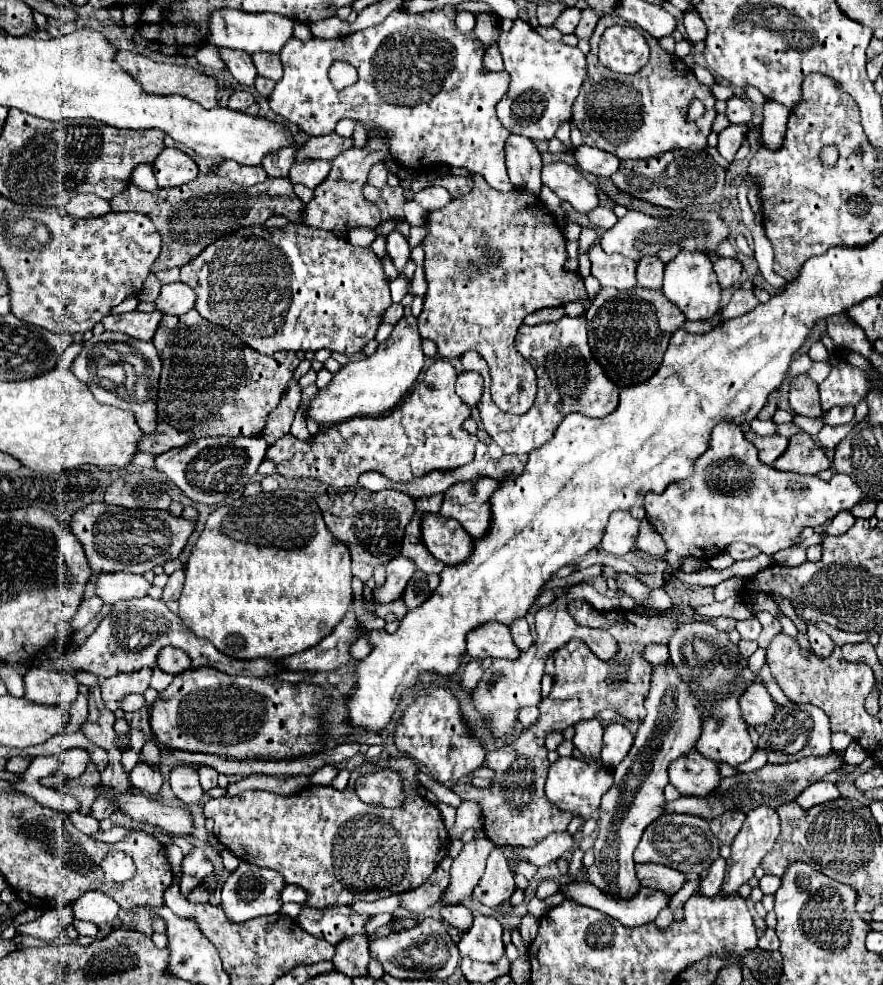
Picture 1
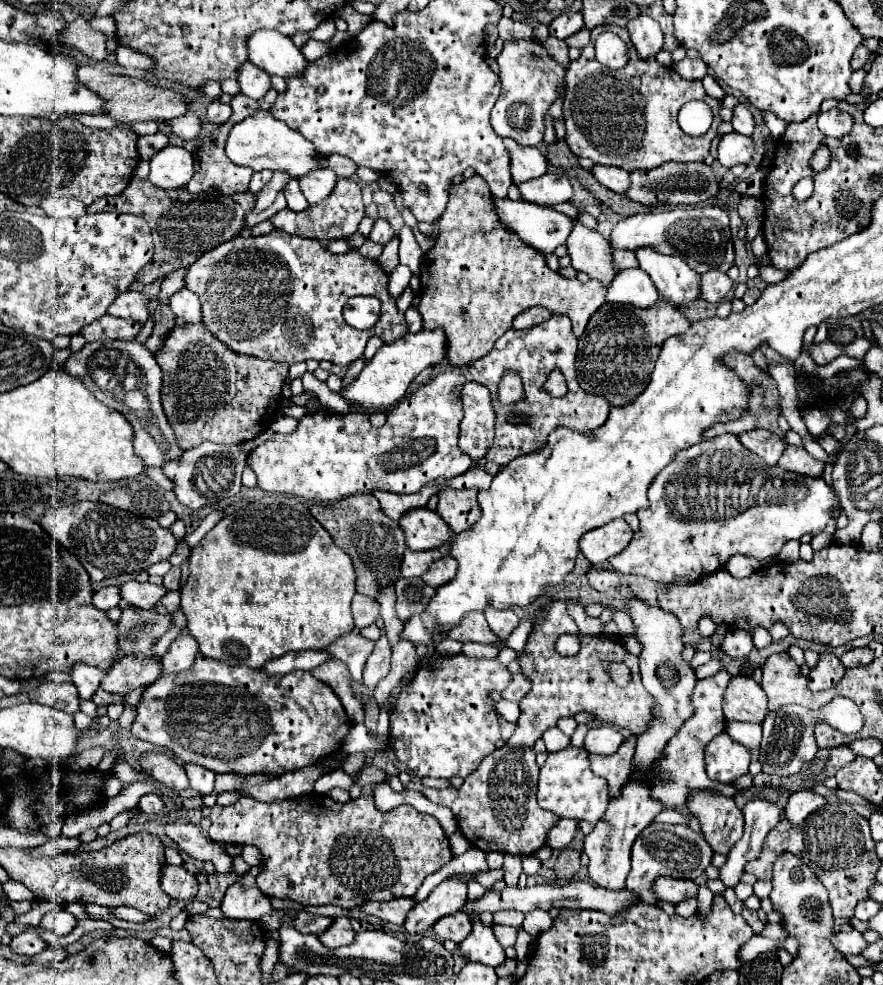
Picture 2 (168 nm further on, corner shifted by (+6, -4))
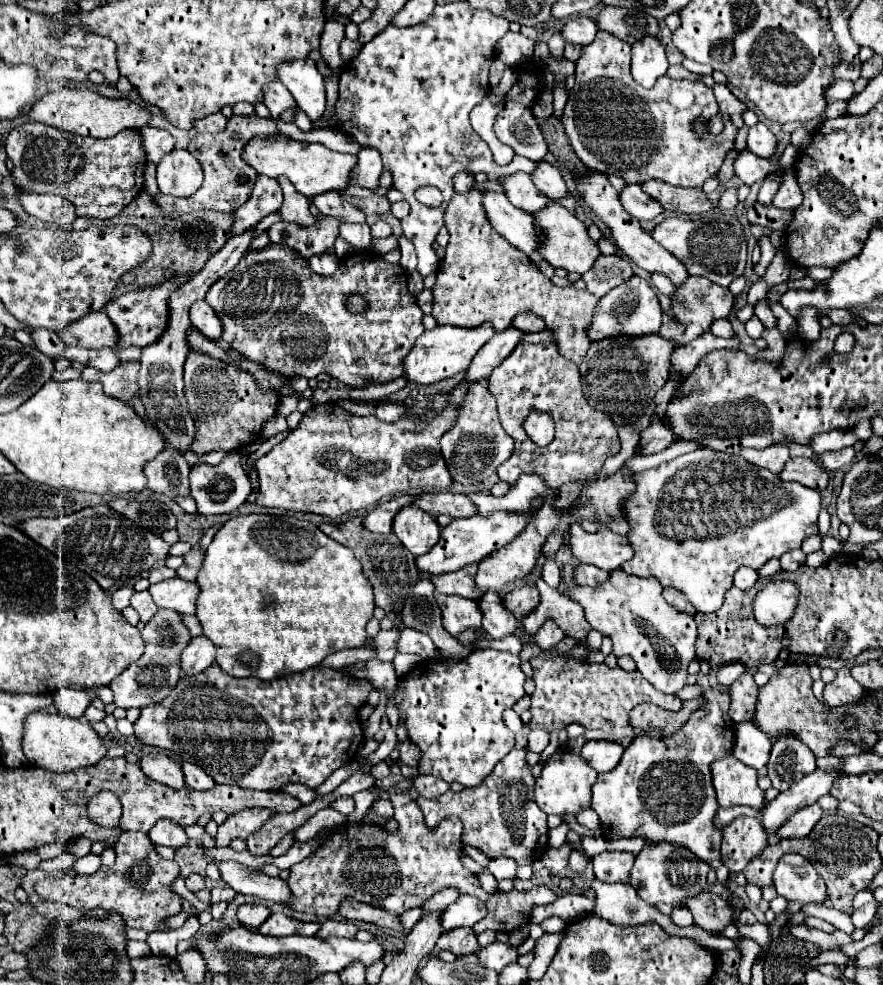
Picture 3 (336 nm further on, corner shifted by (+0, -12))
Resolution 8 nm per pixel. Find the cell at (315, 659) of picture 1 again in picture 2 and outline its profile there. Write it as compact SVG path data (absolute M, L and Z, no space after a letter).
M346 632L338 640L328 644L326 648L322 648L322 652L326 652L330 658L342 660L346 664L350 676L356 680L356 684L362 684L362 668L366 664L366 658L370 656L372 648L374 648L374 642L362 638L360 634Z

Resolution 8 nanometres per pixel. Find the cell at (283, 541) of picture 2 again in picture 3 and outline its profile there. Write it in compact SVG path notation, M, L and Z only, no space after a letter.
M250 514L250 516L236 516L230 518L228 522L222 524L222 528L216 532L214 540L210 542L208 550L206 550L206 560L202 570L198 572L198 586L202 588L202 594L198 596L198 610L196 616L200 618L200 624L204 628L204 634L214 642L214 646L218 648L216 654L216 662L220 664L220 668L236 678L244 678L244 676L256 676L260 680L274 680L280 676L290 676L290 674L298 674L304 672L308 668L318 666L326 656L330 656L332 652L338 652L342 648L356 648L358 644L366 642L366 622L372 618L374 614L374 592L372 592L372 584L370 580L364 576L360 562L354 558L354 552L338 542L334 542L332 538L328 538L324 532L318 530L318 526L314 526L308 520L298 520L298 518L272 518L272 516L260 516L260 514Z

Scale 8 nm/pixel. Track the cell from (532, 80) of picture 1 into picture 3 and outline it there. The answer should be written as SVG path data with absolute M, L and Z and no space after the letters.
M516 82L514 88L506 94L506 104L496 118L494 130L498 140L510 146L518 156L542 162L548 146L532 114L536 94L536 90L528 90L522 82Z

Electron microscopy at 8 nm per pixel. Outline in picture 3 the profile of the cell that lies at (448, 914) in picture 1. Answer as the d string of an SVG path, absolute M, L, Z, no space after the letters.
M456 928L456 930L444 932L444 934L440 936L440 940L436 942L436 946L438 946L440 950L450 950L450 952L454 952L458 958L468 956L468 954L474 954L474 952L478 950L476 936L474 936L474 932L470 932L468 928Z

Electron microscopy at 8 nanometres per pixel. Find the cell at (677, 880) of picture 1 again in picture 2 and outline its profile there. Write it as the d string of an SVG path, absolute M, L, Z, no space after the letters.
M660 876L652 884L652 890L654 890L654 894L656 894L658 900L670 902L670 904L678 904L678 902L682 902L686 898L696 896L698 886L692 880L676 880L676 878Z

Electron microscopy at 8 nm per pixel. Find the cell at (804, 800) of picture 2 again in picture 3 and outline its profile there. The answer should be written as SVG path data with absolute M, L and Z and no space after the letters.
M818 804L806 806L802 810L798 810L794 816L790 816L780 828L778 828L778 836L780 838L806 838L810 834L810 830L816 826L816 822L822 816L822 808Z

